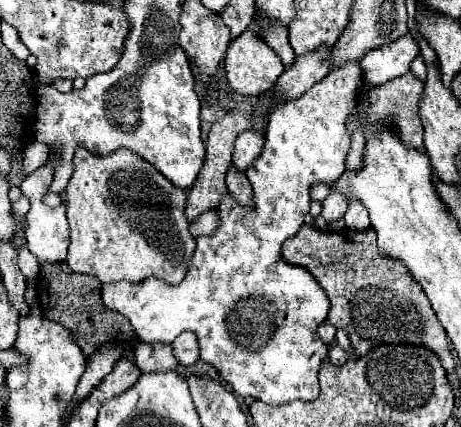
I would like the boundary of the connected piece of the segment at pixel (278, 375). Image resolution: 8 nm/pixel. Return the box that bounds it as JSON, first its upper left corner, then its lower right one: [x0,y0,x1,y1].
[102,64,360,404]

